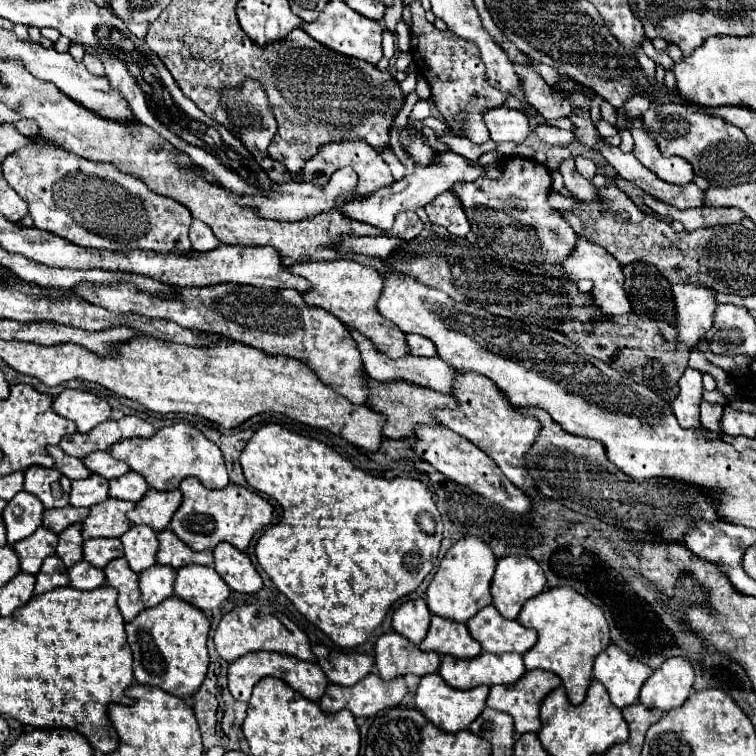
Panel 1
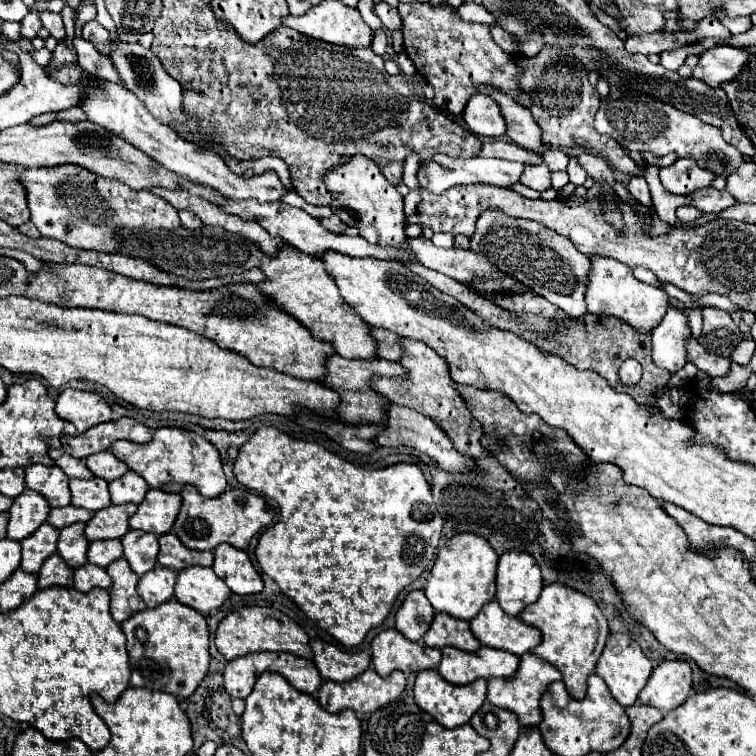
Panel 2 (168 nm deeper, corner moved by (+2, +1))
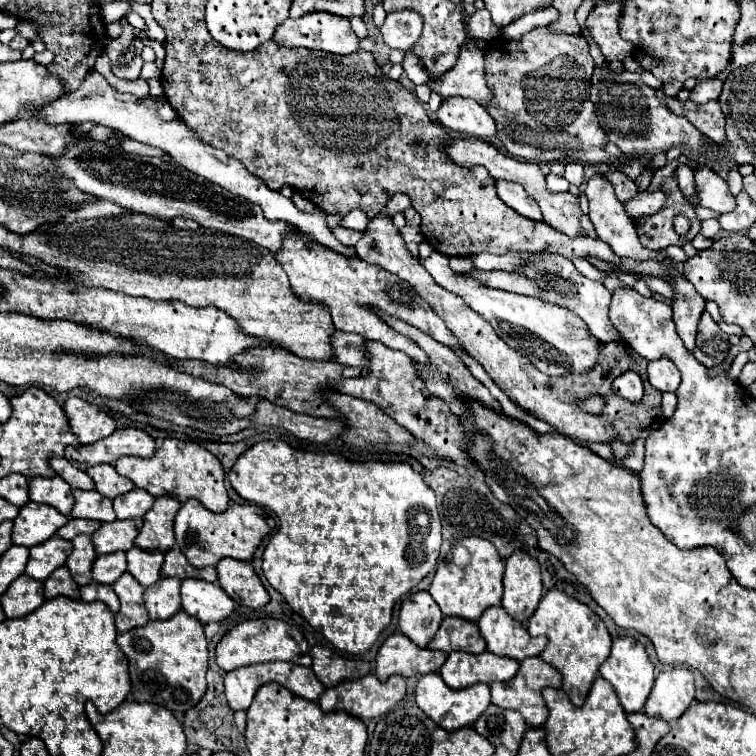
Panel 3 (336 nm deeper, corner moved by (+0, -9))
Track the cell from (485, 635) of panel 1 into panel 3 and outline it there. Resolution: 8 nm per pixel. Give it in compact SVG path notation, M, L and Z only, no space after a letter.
M502 606L484 610L478 620L478 628L480 636L486 640L488 652L514 658L516 662L522 662L528 656L540 656L548 642L546 636L532 638L528 630L520 622L510 618Z

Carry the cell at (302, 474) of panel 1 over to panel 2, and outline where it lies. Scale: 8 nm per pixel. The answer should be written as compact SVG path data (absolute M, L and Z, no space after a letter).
M268 426L258 428L240 448L234 476L246 488L276 500L282 510L282 520L272 524L258 540L256 560L260 568L308 618L346 648L358 646L388 616L396 596L420 578L434 560L442 518L432 500L430 486L416 464L398 462L386 468L356 466L316 442L296 440Z

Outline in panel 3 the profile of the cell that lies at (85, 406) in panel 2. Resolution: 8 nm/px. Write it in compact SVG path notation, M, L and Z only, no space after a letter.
M68 398L64 402L64 412L68 416L70 430L78 436L80 444L92 444L116 430L116 422L104 410L84 402L82 398Z

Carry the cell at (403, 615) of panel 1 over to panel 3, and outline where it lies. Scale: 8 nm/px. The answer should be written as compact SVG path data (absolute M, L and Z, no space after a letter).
M416 592L402 602L400 608L400 632L408 636L416 646L426 648L438 632L442 622L440 608L428 592Z

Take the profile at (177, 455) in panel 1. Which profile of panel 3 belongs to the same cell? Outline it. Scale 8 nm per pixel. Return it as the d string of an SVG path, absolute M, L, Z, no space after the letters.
M166 438L162 448L156 450L152 458L138 456L122 456L116 460L116 470L130 478L138 488L148 490L152 496L172 496L178 502L186 502L188 498L200 500L210 512L224 512L230 506L230 498L224 486L224 470L220 460L208 452L206 448L190 442Z

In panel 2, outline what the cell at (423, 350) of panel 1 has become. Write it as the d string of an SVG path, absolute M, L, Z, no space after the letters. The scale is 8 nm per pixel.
M370 328L372 338L376 340L376 358L384 358L384 360L392 360L398 362L402 356L402 346L400 346L400 336L384 330L384 328Z

